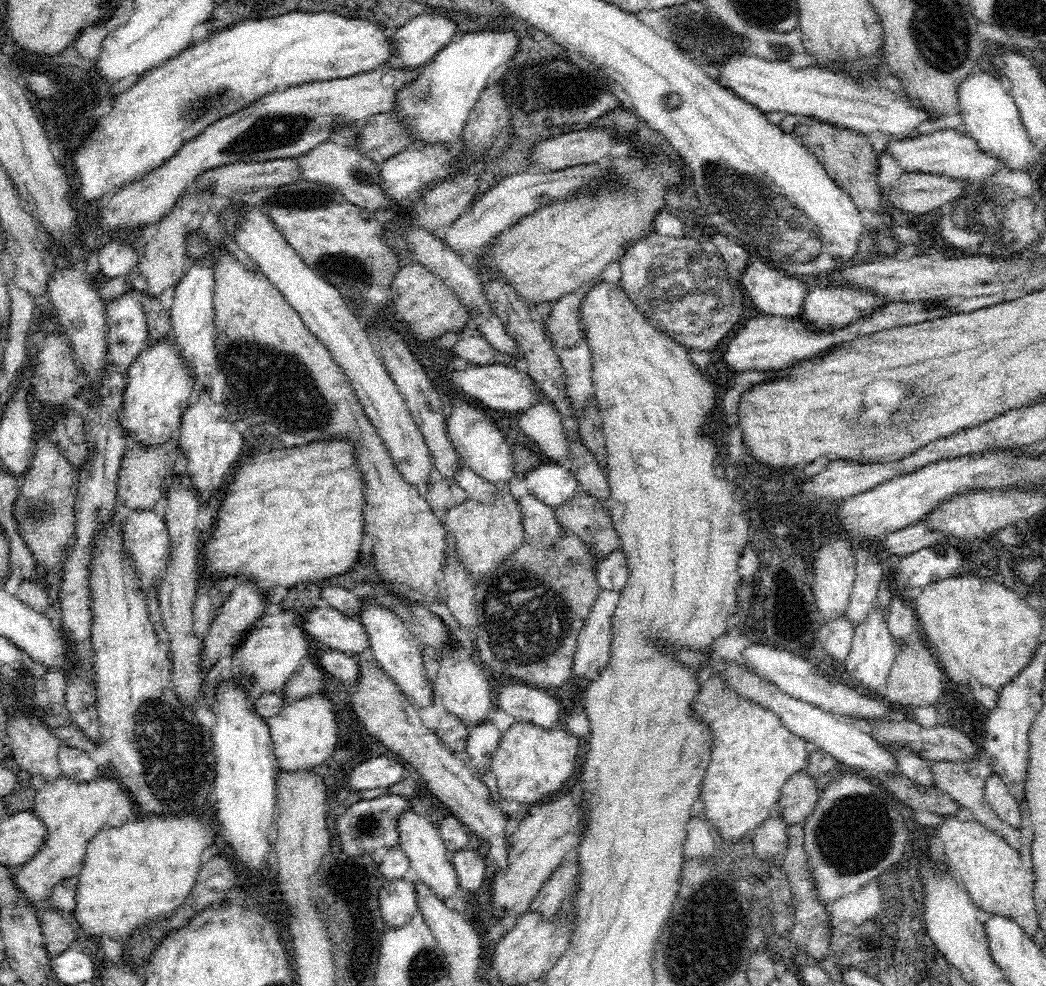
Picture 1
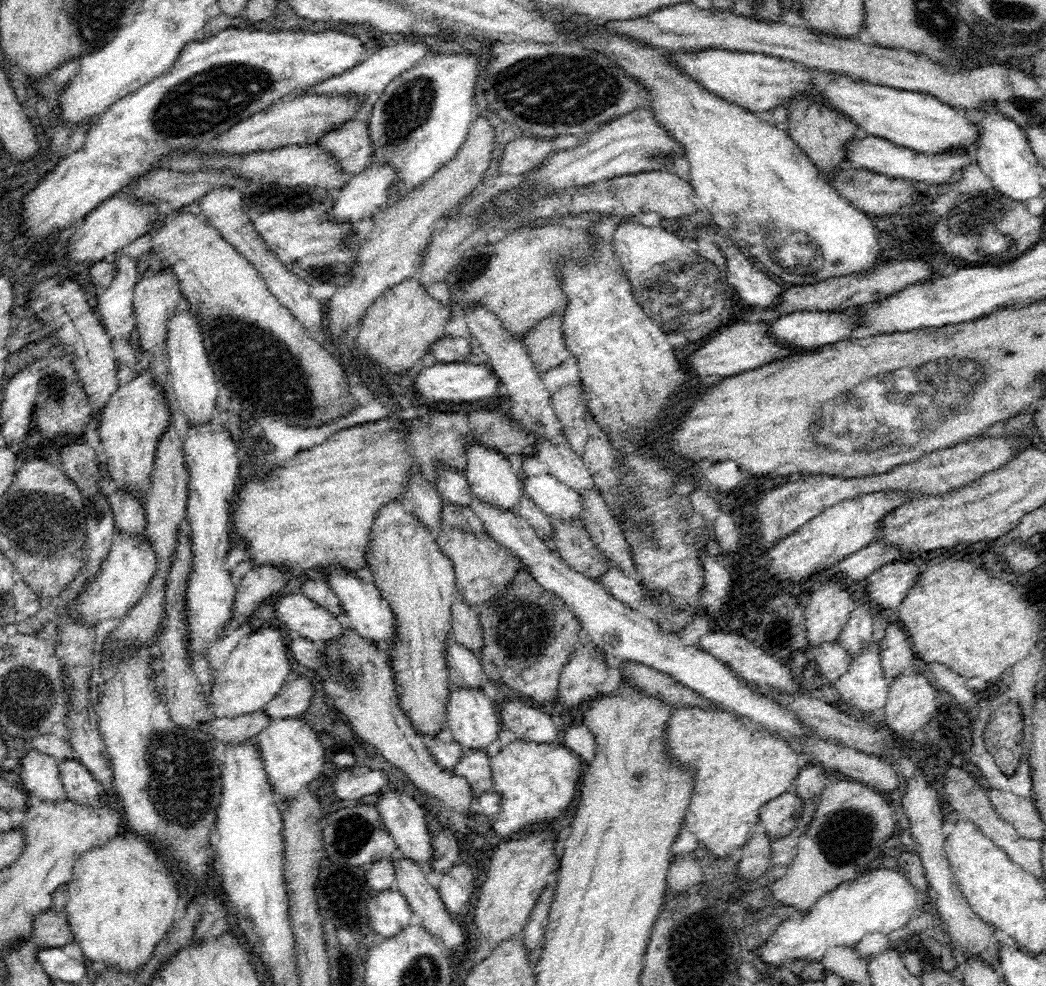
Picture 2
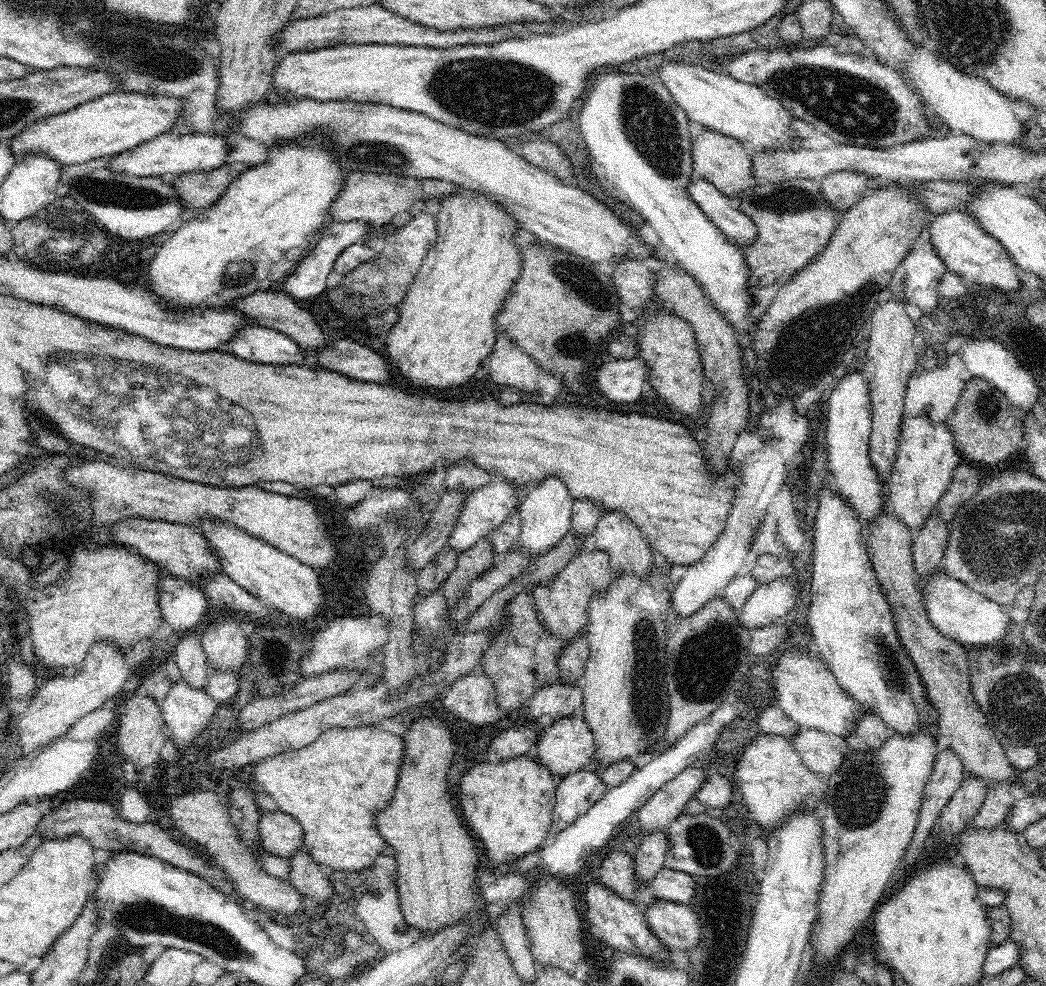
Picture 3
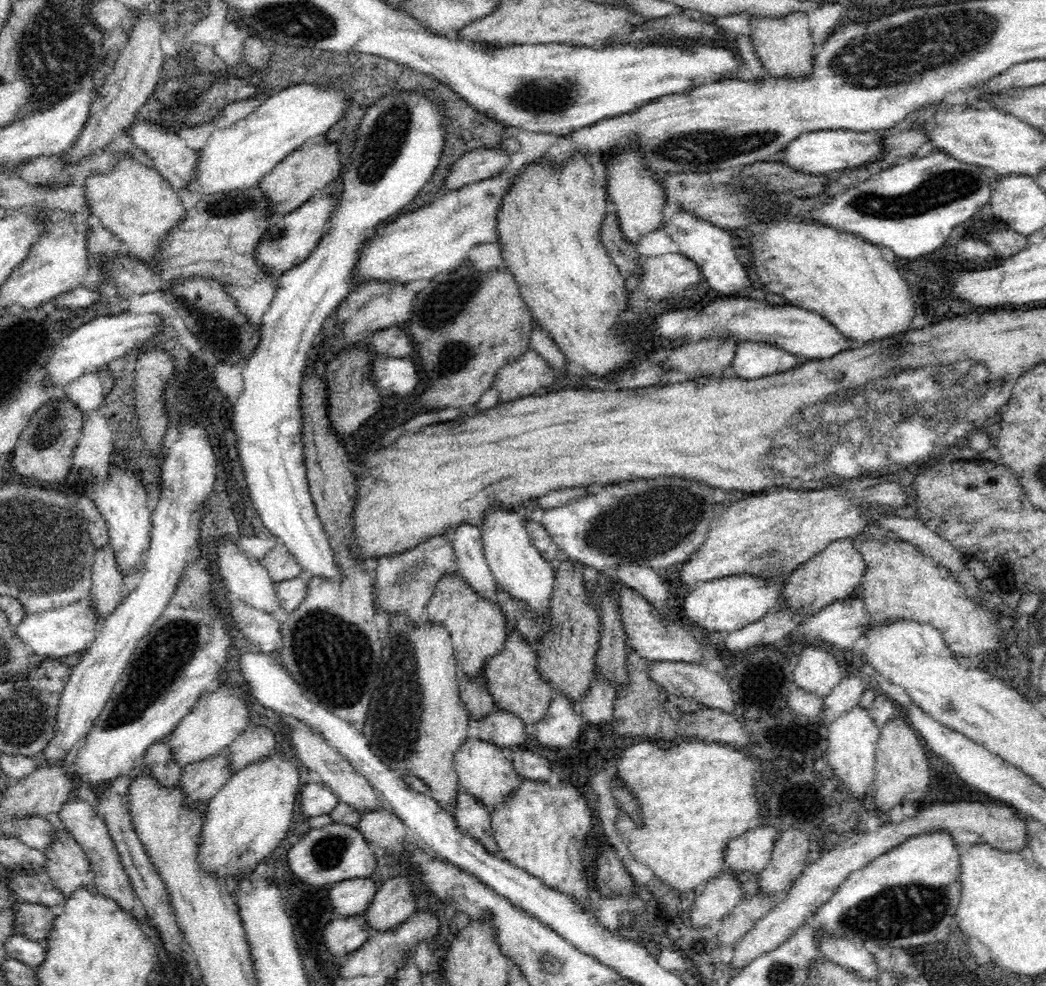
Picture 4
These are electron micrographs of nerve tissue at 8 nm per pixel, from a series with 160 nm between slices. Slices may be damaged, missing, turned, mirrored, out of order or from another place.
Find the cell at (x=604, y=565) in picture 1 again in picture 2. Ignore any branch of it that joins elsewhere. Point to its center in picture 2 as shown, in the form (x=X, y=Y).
(x=623, y=588)

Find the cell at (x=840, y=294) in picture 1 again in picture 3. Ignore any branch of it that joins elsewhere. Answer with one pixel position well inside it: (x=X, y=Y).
(x=253, y=342)

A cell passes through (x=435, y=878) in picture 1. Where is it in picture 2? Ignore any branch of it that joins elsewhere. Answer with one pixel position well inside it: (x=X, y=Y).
(x=405, y=819)

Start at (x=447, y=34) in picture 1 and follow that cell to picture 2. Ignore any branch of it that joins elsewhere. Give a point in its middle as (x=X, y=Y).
(x=369, y=80)

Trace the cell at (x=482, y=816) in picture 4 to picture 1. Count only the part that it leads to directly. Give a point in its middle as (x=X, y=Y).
(x=482, y=743)

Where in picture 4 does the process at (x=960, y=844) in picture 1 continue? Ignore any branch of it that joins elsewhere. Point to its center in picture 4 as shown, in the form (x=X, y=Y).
(x=1023, y=913)

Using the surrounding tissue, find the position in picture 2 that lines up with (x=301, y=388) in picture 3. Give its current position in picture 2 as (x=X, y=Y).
(x=744, y=388)

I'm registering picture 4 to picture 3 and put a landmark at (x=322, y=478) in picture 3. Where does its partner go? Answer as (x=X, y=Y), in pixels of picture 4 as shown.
(x=723, y=478)

